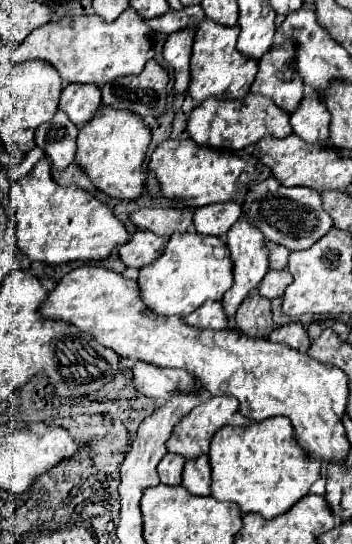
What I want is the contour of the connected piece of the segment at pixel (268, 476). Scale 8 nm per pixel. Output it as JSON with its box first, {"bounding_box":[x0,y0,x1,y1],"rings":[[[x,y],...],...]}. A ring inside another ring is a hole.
{"bounding_box":[182,417,320,519],"rings":[[[270,417],[248,427],[222,427],[214,433],[210,441],[208,455],[188,459],[182,473],[182,485],[190,493],[206,495],[212,493],[218,501],[234,501],[240,505],[242,513],[260,513],[264,519],[272,519],[290,509],[302,495],[310,491],[310,485],[320,477],[320,463],[310,461],[306,453],[292,439],[292,425],[288,417]]]}

